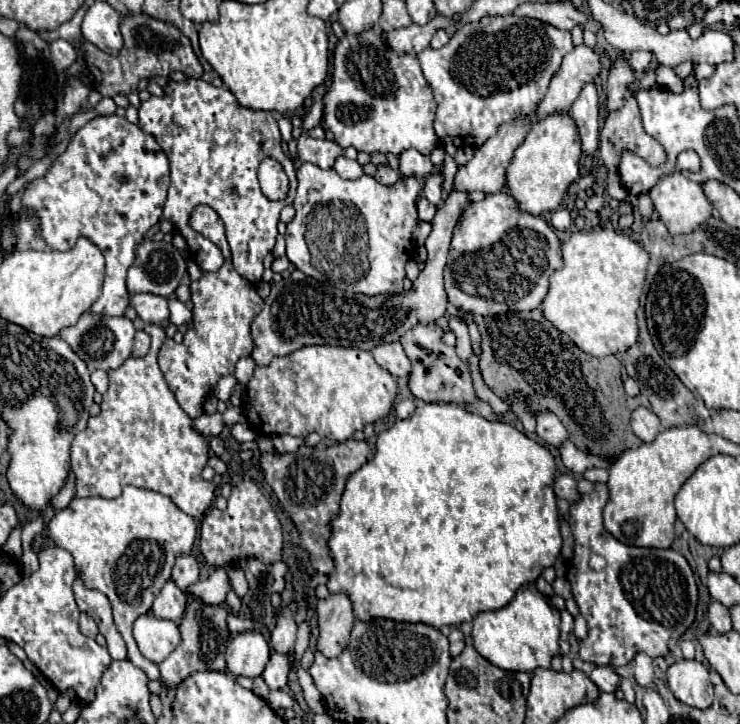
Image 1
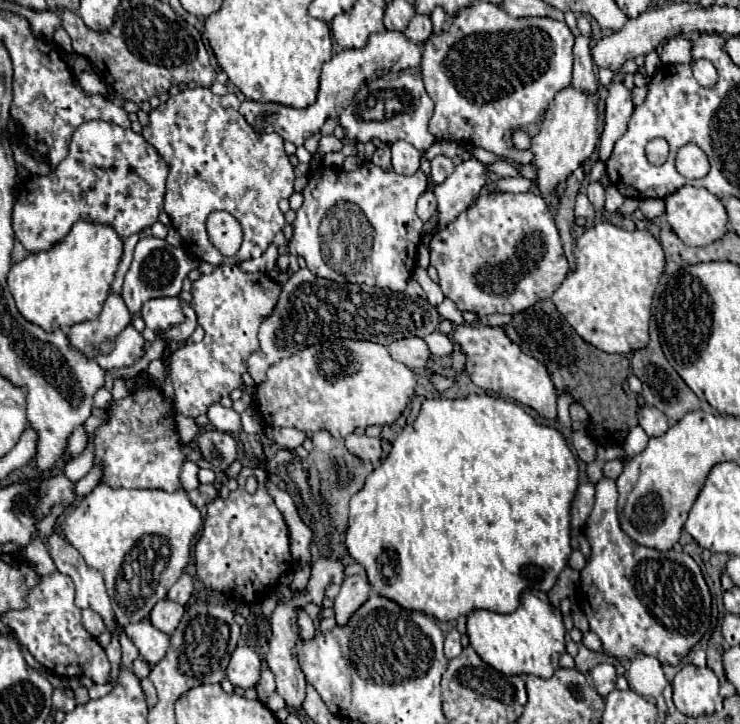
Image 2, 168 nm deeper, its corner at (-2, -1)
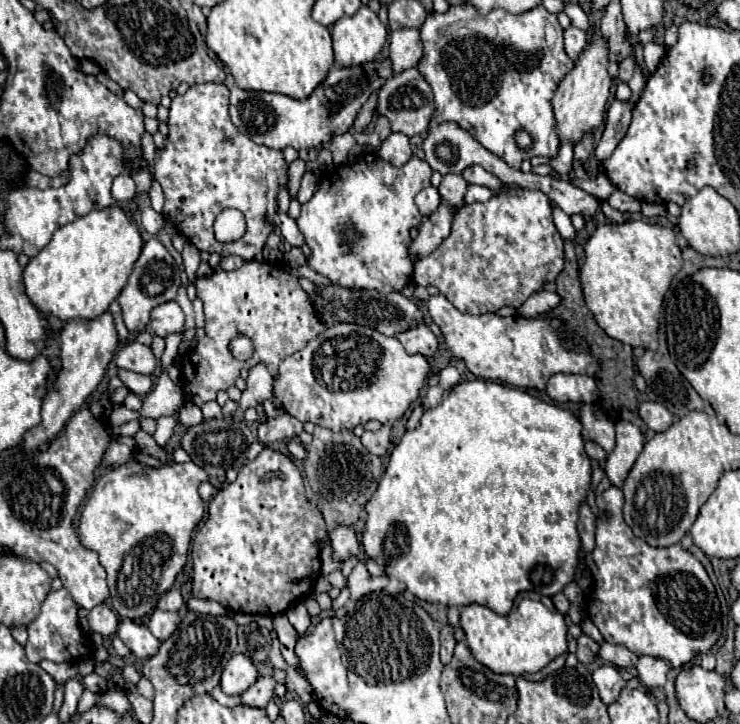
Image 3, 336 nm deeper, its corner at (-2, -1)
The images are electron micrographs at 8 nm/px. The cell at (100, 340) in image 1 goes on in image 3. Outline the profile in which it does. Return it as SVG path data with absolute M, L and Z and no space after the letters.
M126 342L118 350L116 364L118 364L118 368L126 368L132 372L152 374L158 366L158 360L154 358L154 354L148 346L140 344L140 342Z

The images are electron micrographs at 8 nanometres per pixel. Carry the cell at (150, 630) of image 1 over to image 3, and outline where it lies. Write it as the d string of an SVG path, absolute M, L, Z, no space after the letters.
M122 620L116 632L122 642L130 648L136 658L150 658L158 652L160 640L144 624L134 624L132 620Z

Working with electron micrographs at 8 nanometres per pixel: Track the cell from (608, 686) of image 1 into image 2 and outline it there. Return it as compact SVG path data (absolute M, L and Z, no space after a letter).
M598 664L592 672L590 672L594 686L598 690L600 696L608 696L614 688L616 688L616 670L612 664Z

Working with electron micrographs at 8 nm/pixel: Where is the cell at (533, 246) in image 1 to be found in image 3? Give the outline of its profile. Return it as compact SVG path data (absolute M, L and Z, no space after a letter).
M518 186L500 188L498 196L488 202L474 202L458 208L450 236L430 256L418 260L412 280L422 286L434 284L456 310L466 310L474 316L498 312L502 306L520 308L530 294L544 288L544 282L554 282L564 266L564 242L552 222L550 210L550 198L544 192Z

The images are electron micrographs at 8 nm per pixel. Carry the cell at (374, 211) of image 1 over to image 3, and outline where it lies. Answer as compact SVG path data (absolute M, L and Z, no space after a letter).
M364 154L366 158L354 164L342 164L320 180L318 192L302 204L302 212L296 220L306 244L312 250L308 266L328 276L336 286L354 290L378 290L382 294L400 292L412 278L412 262L408 260L410 228L422 222L422 216L414 204L414 196L430 186L432 168L426 160L412 156L404 166L396 168L390 162L378 160L376 154Z

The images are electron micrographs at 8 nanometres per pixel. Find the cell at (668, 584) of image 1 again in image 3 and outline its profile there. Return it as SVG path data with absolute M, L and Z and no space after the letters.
M610 486L606 492L596 496L596 506L600 510L596 522L596 548L586 556L586 566L594 578L594 592L588 596L588 618L602 632L606 642L622 644L638 656L662 658L670 668L682 668L698 654L708 652L722 634L720 604L704 566L680 544L674 546L650 546L636 538L630 526L622 518L624 496L620 488Z

